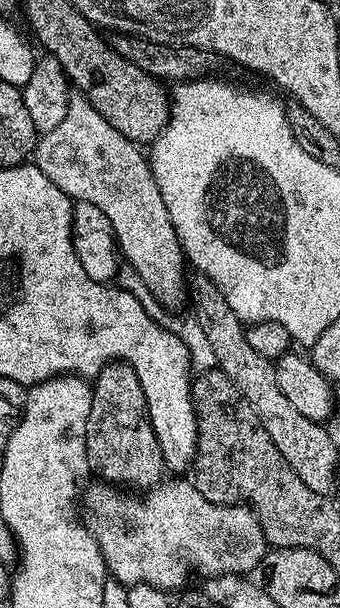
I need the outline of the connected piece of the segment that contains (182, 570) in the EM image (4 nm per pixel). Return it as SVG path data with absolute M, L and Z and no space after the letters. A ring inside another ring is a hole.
M176 476L173 482L164 482L160 480L155 483L151 488L143 491L144 498L134 498L133 493L124 492L128 494L119 494L115 485L109 484L103 480L97 481L97 486L92 486L83 491L82 494L82 506L84 502L84 514L82 510L82 521L87 526L88 531L94 536L94 540L98 544L98 548L102 552L104 557L104 568L109 575L112 574L121 582L124 588L133 586L134 584L154 584L159 590L165 592L172 592L175 586L183 587L185 585L184 577L188 574L188 565L197 570L200 576L215 576L217 574L238 574L243 575L244 570L252 570L256 565L261 565L262 559L266 554L266 543L264 540L264 533L260 527L260 522L256 519L256 514L247 505L244 504L229 504L226 506L219 506L214 504L210 500L206 500L206 496L202 496L202 492L198 492L198 488L191 481L183 482L183 477Z

